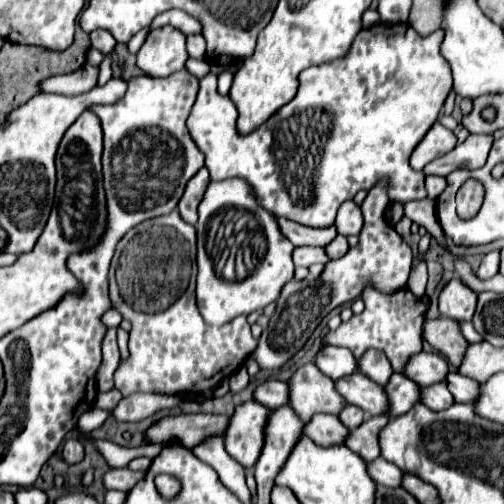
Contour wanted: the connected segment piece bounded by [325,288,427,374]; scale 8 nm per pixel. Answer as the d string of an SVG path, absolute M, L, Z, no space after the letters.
M367 288L361 298L365 298L365 310L359 316L353 316L349 322L343 322L335 332L329 332L325 338L327 344L349 348L357 360L369 348L381 350L389 358L393 370L403 374L409 358L419 354L423 346L421 326L427 314L427 300L417 298L407 288L401 288L399 292L391 292L391 294L381 294L373 288Z

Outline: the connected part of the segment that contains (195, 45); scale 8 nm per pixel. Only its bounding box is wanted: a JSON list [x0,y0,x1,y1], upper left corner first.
[187,34,207,60]

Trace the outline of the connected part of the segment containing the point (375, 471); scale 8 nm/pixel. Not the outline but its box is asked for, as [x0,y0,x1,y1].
[367,458,403,488]

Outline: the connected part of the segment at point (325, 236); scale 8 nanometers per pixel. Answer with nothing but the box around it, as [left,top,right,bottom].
[277,220,337,246]

